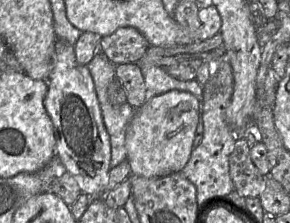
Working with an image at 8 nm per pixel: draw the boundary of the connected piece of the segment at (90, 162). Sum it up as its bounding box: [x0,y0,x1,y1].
[44,40,111,199]

